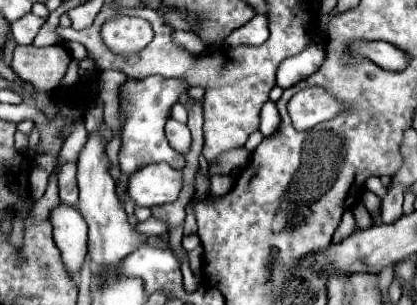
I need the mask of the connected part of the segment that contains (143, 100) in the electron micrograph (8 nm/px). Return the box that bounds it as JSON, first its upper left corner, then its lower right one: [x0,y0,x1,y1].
[119,77,189,175]

